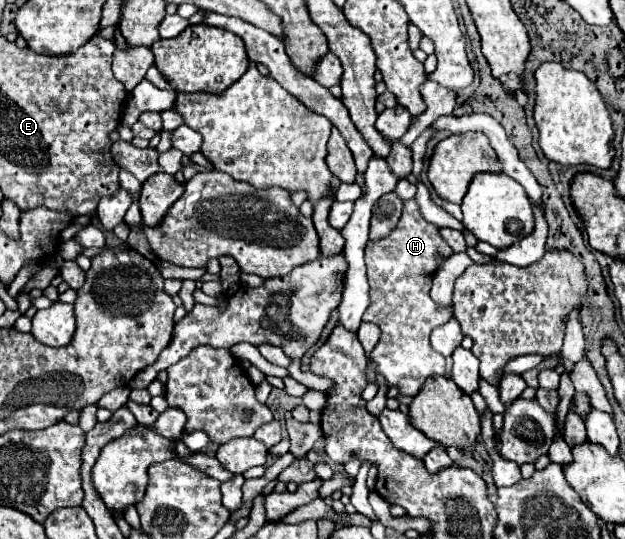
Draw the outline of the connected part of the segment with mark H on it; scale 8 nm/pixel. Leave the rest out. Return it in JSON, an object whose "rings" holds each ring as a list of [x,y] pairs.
{"rings":[[[409,199],[403,203],[403,215],[397,227],[387,237],[379,241],[369,241],[365,247],[365,263],[367,263],[367,279],[369,279],[369,307],[363,315],[363,321],[375,323],[381,329],[381,337],[377,345],[373,347],[373,351],[369,353],[369,361],[375,363],[377,373],[385,377],[387,387],[397,387],[403,395],[409,395],[409,397],[415,397],[419,393],[427,377],[445,375],[445,357],[429,345],[429,335],[435,327],[447,323],[453,317],[453,311],[451,307],[437,307],[437,303],[433,303],[433,299],[429,297],[429,287],[437,271],[435,259],[437,257],[447,259],[449,255],[453,255],[453,249],[445,241],[441,241],[439,227],[423,219],[415,199]]]}

